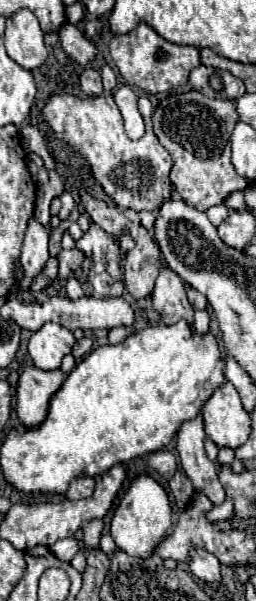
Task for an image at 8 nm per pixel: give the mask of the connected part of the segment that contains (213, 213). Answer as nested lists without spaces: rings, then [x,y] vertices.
[[[217,205],[217,207],[211,207],[209,211],[207,211],[207,217],[209,217],[209,221],[213,223],[213,225],[219,225],[225,217],[227,217],[227,207],[225,205]]]

